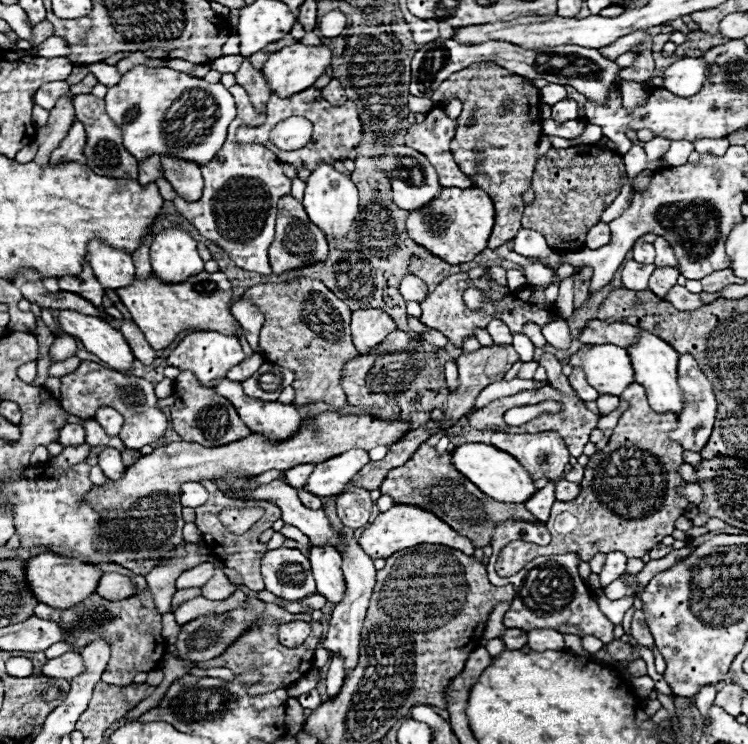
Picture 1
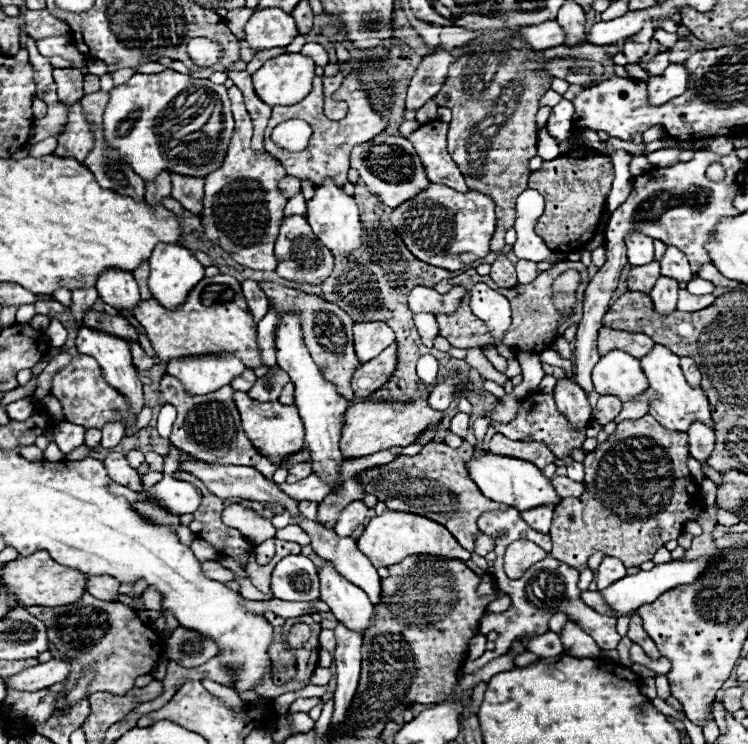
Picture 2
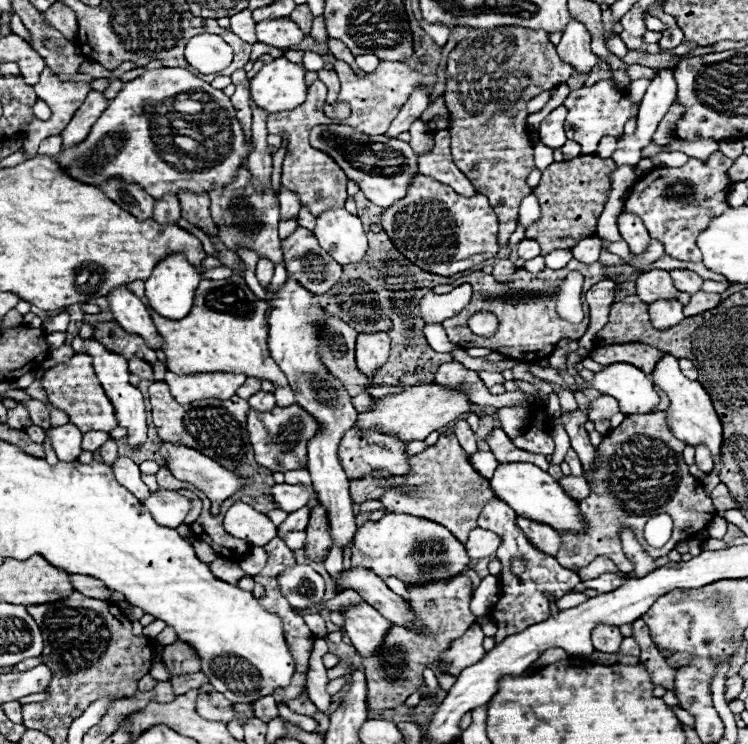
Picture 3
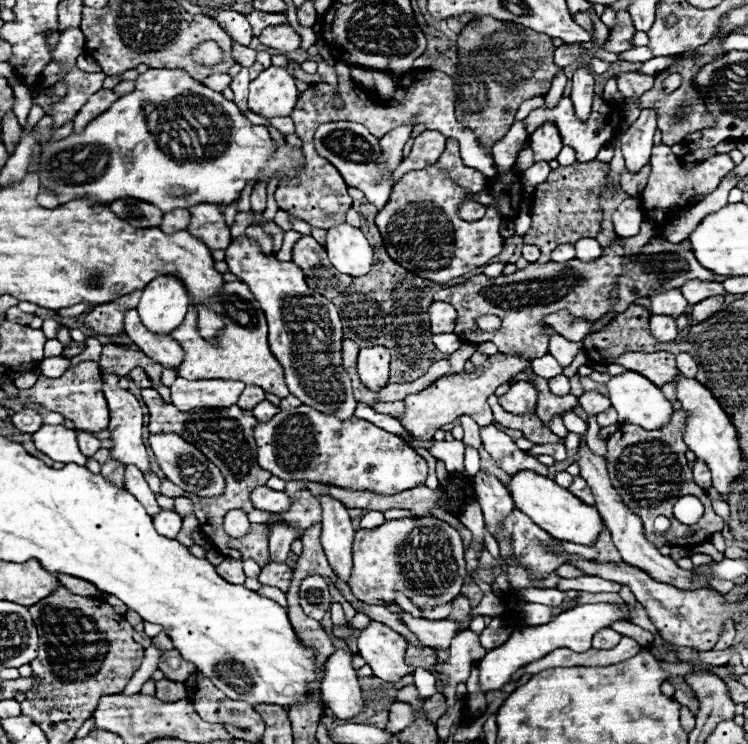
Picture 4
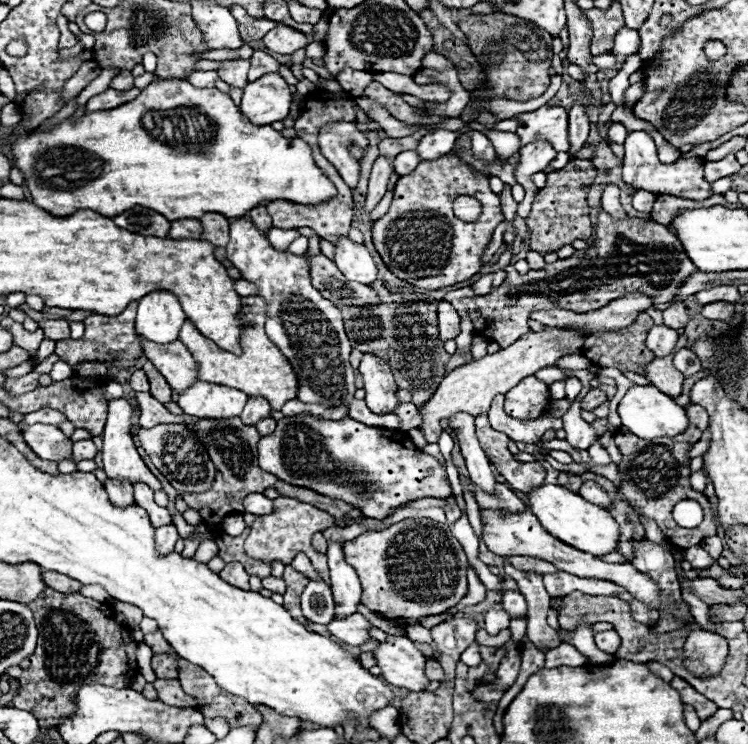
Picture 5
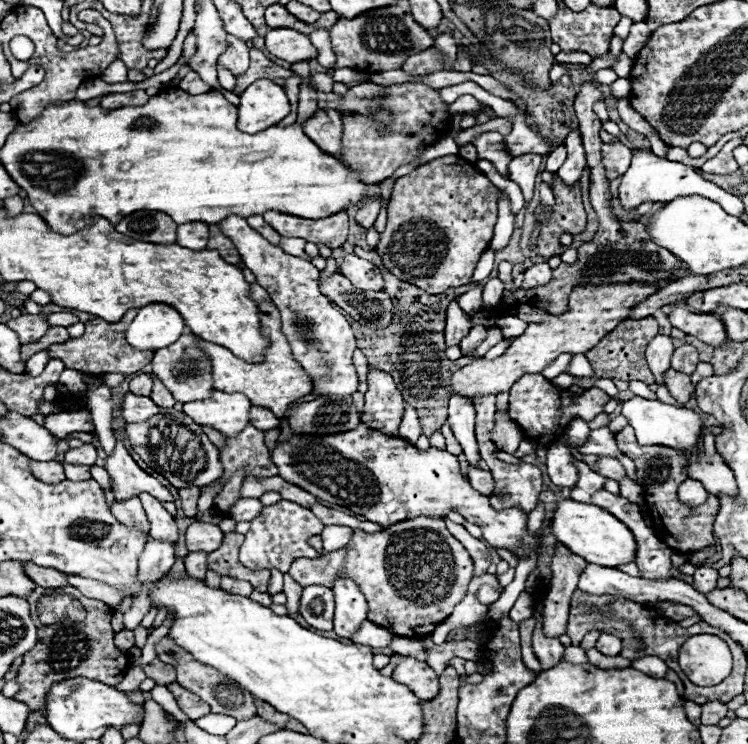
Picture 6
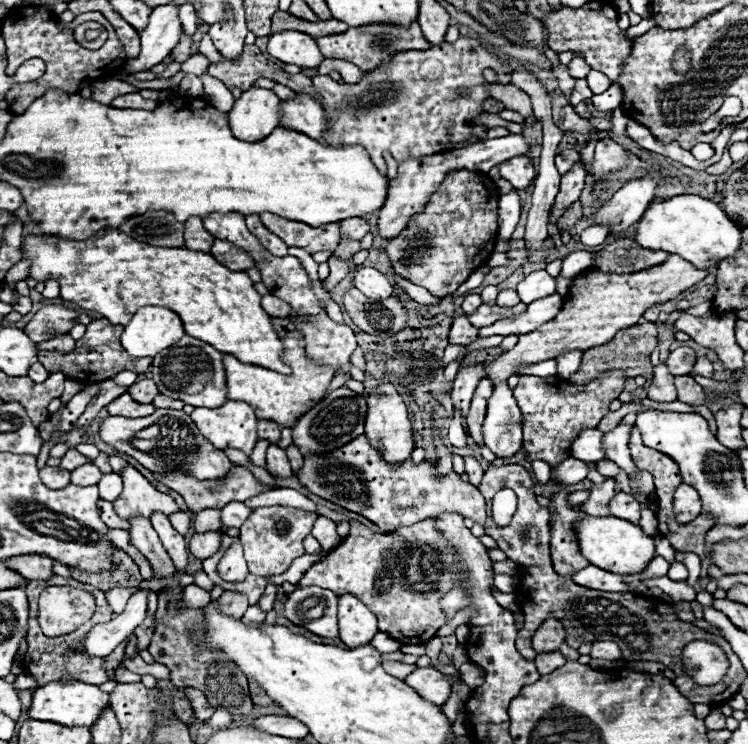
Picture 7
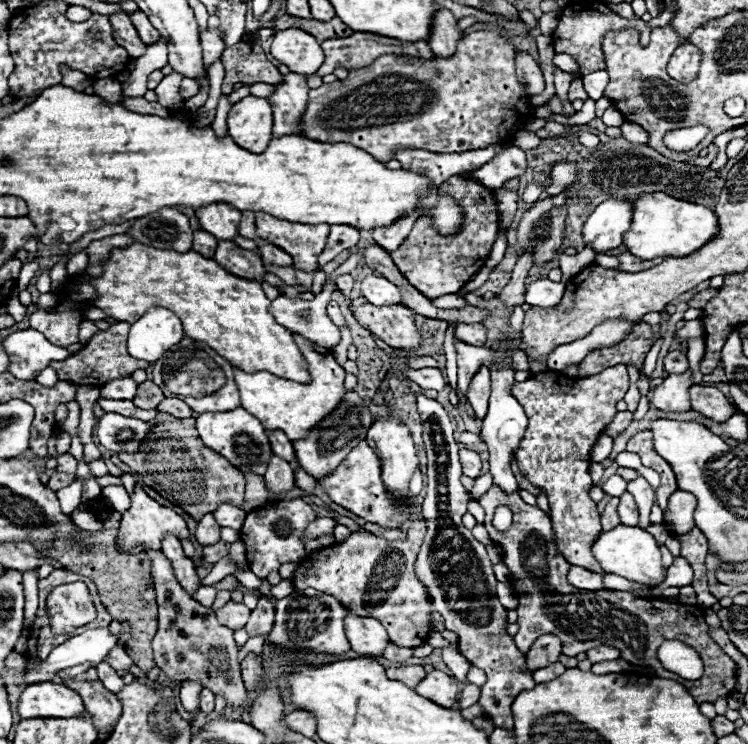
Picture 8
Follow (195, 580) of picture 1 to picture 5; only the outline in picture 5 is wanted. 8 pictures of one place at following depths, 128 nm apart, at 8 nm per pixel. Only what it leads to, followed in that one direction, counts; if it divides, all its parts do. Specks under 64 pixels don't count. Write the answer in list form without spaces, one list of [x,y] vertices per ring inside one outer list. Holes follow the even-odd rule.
[[[230,562],[230,564],[226,564],[222,570],[220,570],[220,578],[224,578],[228,584],[232,584],[232,586],[240,586],[242,590],[248,590],[250,586],[248,586],[248,574],[246,574],[246,570],[242,568],[242,564],[240,562]]]

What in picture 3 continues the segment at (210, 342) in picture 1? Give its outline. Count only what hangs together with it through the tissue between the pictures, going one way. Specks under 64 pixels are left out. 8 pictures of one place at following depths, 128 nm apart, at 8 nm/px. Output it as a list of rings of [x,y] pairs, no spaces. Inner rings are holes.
[[[166,372],[166,382],[172,390],[172,396],[180,404],[188,404],[200,398],[220,398],[228,400],[242,386],[246,374],[232,372],[204,372],[204,374],[174,374]]]

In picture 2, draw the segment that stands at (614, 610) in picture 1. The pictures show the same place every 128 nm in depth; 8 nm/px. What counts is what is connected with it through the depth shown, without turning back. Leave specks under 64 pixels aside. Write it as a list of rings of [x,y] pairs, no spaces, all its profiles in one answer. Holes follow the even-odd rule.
[[[584,590],[582,594],[582,600],[584,602],[588,602],[588,606],[590,608],[594,608],[594,610],[598,610],[600,614],[606,614],[606,616],[616,616],[616,612],[604,602],[604,598],[602,598],[602,594],[600,594],[600,590]]]

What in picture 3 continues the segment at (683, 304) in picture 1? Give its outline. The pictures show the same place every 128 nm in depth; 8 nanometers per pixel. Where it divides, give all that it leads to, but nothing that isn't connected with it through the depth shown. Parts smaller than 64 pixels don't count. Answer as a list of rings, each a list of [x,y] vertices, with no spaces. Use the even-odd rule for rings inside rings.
[[[696,292],[690,296],[690,302],[684,306],[684,316],[692,316],[692,314],[702,314],[704,310],[712,310],[720,304],[720,294],[704,294],[704,292]]]

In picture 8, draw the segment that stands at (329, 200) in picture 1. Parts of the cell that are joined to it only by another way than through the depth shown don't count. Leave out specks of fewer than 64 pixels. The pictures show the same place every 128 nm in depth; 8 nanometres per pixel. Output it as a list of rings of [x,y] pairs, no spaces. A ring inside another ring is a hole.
[[[376,274],[366,276],[360,282],[360,290],[362,290],[364,298],[368,302],[372,302],[374,306],[390,306],[390,304],[400,302],[400,290],[384,276],[376,276]]]

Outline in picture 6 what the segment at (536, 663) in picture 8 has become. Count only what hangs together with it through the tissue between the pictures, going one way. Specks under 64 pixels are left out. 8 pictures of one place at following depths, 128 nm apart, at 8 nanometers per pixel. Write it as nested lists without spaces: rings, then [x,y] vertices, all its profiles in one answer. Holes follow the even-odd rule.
[[[554,544],[554,556],[552,556],[552,588],[546,594],[544,600],[544,634],[546,636],[562,636],[566,632],[566,620],[568,620],[568,610],[570,610],[570,596],[576,590],[576,582],[582,574],[582,570],[586,568],[586,560],[572,554],[570,550],[566,550],[562,544]]]

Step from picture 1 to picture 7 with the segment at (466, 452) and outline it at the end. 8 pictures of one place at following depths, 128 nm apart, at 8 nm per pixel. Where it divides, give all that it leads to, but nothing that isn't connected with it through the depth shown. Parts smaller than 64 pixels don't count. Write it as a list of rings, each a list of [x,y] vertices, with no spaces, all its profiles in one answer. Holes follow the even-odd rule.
[[[584,516],[578,518],[572,524],[572,530],[578,538],[580,554],[594,566],[600,566],[602,570],[614,572],[614,574],[638,574],[642,572],[650,560],[656,556],[654,552],[654,538],[644,534],[644,530],[636,524],[624,522],[614,516]]]

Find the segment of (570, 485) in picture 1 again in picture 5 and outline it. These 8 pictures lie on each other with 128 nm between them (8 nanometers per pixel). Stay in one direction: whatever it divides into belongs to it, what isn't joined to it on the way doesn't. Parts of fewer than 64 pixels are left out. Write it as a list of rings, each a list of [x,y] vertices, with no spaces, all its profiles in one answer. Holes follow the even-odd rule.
[[[586,480],[586,482],[580,486],[578,494],[584,496],[588,502],[592,502],[592,504],[596,504],[596,506],[602,506],[602,508],[606,508],[606,506],[610,504],[610,498],[606,496],[606,492],[604,492],[596,482],[592,482],[592,480]]]

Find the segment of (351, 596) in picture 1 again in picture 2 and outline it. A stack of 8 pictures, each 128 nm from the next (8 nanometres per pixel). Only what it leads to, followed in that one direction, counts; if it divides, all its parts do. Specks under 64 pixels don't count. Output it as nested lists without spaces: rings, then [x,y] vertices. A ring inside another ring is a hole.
[[[342,622],[334,628],[336,634],[336,650],[334,650],[334,664],[336,664],[336,692],[334,692],[334,716],[332,724],[342,724],[346,710],[354,698],[358,676],[360,676],[360,646],[362,634],[348,630]]]

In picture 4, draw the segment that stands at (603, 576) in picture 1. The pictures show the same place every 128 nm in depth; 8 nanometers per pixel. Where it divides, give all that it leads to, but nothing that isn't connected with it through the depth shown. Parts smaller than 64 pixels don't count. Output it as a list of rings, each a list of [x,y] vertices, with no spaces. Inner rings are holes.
[[[580,576],[580,578],[564,578],[558,590],[578,590],[578,592],[620,592],[620,584],[612,580],[604,580],[598,576]]]

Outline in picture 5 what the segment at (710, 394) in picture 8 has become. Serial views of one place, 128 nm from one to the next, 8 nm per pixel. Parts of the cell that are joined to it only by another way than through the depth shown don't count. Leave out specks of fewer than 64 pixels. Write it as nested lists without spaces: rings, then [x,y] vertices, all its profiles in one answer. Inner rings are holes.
[[[672,354],[662,356],[662,358],[654,358],[652,362],[646,364],[644,368],[646,378],[664,394],[668,396],[680,396],[682,392],[682,380],[684,376],[672,366]]]

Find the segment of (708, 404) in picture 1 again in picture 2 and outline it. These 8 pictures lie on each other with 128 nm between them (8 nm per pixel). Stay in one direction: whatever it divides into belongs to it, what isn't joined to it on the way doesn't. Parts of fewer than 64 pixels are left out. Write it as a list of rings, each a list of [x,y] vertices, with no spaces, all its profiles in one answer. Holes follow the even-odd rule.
[[[684,356],[684,358],[680,360],[680,366],[682,366],[682,372],[684,372],[688,384],[690,384],[692,388],[700,388],[700,380],[702,380],[702,376],[700,376],[700,370],[698,370],[696,362],[694,362],[692,358]],[[692,422],[688,428],[688,448],[692,458],[704,462],[714,450],[714,430],[708,428],[708,424]]]

